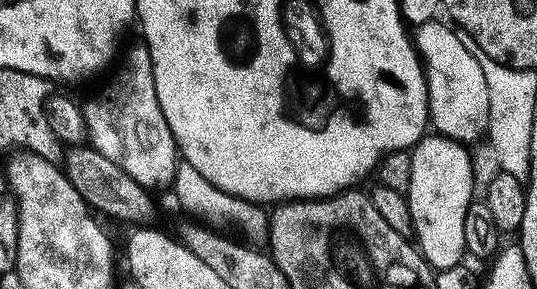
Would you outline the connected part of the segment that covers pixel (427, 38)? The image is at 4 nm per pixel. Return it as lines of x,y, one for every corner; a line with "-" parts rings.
433,20
418,26
413,33
415,49
427,72
430,128
440,137
471,147
489,133
489,87
485,84
485,71
481,71
476,50
450,24
439,24

